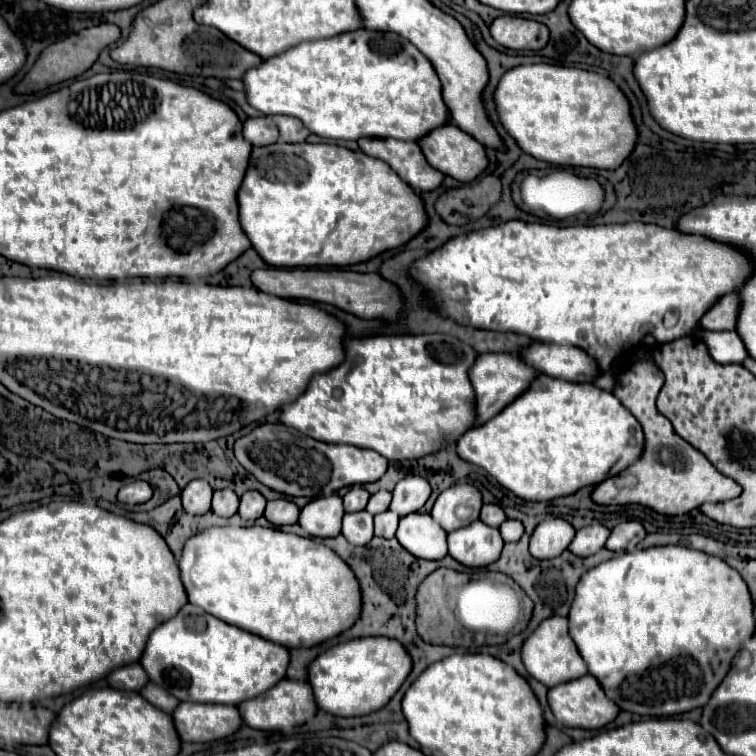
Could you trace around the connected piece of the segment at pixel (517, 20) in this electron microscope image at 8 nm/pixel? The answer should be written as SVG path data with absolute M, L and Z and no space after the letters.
M502 15L494 19L490 31L500 45L516 51L542 49L550 39L550 31L546 25L522 17L510 17L510 15Z

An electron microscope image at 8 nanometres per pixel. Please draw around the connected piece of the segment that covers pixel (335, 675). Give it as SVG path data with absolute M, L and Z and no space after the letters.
M362 637L344 641L312 661L310 683L322 711L340 717L358 717L386 707L410 671L412 657L400 641L388 637Z

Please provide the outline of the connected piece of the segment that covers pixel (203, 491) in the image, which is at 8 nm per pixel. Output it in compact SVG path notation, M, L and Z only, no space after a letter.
M194 479L186 485L186 489L182 491L180 499L182 499L182 507L186 513L190 515L204 515L210 511L210 501L212 501L212 487L202 481L202 479Z

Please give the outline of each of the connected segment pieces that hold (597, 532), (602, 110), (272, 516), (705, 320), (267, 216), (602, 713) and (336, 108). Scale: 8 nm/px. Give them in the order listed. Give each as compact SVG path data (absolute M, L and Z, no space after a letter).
M588 525L588 527L582 527L574 541L570 543L570 551L578 557L590 557L594 553L598 553L604 543L606 543L606 537L610 535L610 531L604 527L604 525Z
M522 65L504 73L496 89L496 103L500 121L518 145L532 157L562 165L562 167L592 167L592 169L618 169L626 155L634 151L638 129L630 113L628 97L606 75L560 65Z
M274 499L274 501L268 501L264 517L276 527L294 525L294 523L298 523L300 509L296 503L288 501L288 499Z
M730 293L718 299L714 307L700 319L700 327L706 331L734 331L740 309L738 297L738 293Z
M274 143L254 147L238 191L240 221L260 257L274 267L346 267L396 249L428 227L422 197L390 165L362 151L328 143Z
M584 675L580 679L574 679L574 681L568 681L568 683L552 687L548 691L548 701L550 701L550 709L552 709L554 717L560 723L564 723L566 727L602 729L608 723L612 723L620 713L620 707L604 695L600 683L592 675Z
M358 29L322 41L300 43L282 55L266 59L262 67L248 71L242 81L252 107L264 115L298 117L312 133L328 139L358 141L360 137L394 137L402 141L418 141L448 121L448 107L442 99L442 83L432 63L406 37L392 31Z

